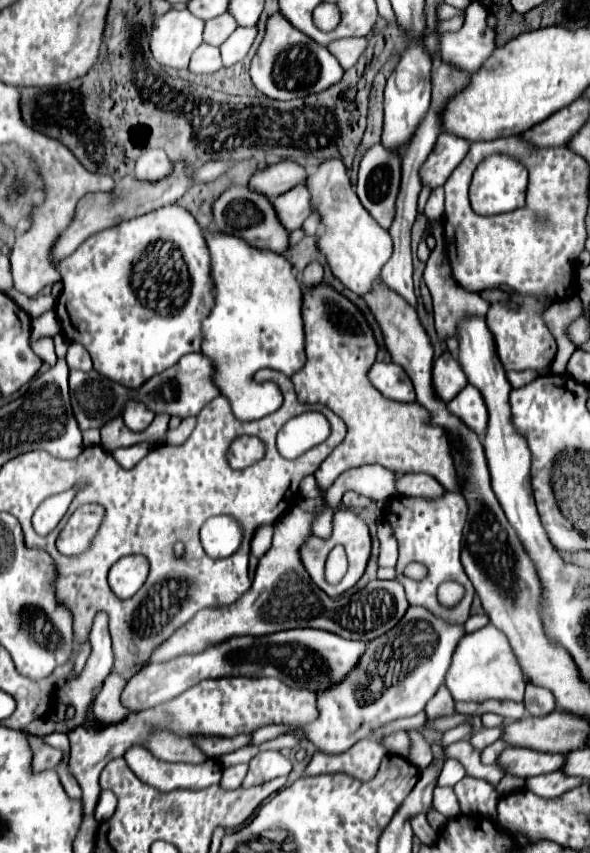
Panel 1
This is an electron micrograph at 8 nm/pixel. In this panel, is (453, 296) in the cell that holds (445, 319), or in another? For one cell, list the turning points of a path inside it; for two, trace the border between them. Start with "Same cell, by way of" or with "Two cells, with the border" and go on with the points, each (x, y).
Same cell, by way of (453, 318)

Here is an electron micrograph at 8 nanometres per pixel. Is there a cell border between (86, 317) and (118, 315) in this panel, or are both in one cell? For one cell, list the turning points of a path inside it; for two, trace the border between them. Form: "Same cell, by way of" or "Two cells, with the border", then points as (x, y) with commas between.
Same cell, by way of (88, 318)

